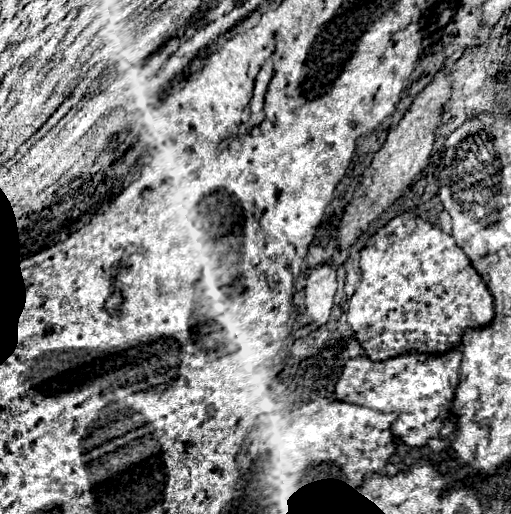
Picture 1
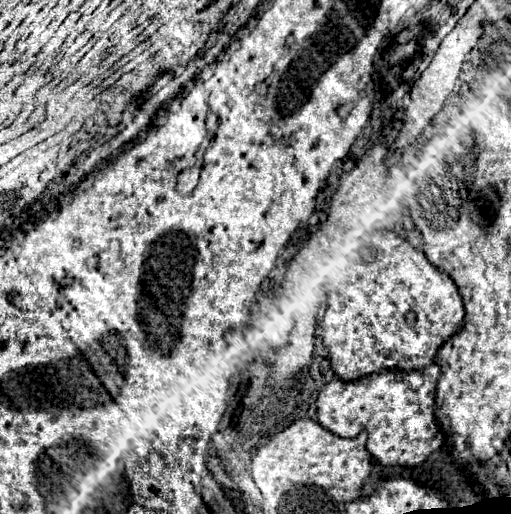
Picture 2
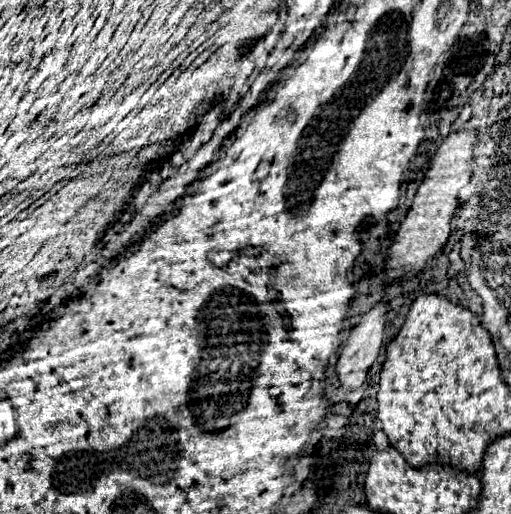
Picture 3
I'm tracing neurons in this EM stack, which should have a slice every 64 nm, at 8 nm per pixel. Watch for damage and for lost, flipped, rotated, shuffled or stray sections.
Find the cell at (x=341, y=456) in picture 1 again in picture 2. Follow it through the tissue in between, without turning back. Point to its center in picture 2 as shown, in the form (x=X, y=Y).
(x=307, y=474)

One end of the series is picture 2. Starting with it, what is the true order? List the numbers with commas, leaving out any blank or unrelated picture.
2, 1, 3

